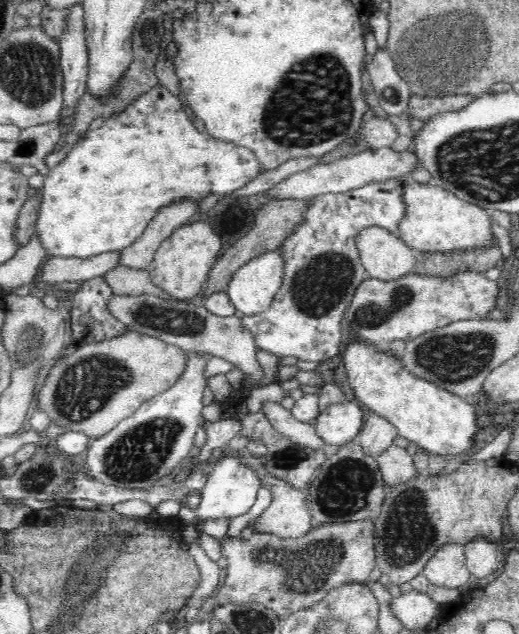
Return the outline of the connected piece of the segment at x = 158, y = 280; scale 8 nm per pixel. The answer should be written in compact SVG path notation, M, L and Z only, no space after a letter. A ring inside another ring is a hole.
M205 221L187 222L177 226L171 235L160 243L148 272L152 282L161 287L165 293L177 300L191 300L201 293L203 284L208 282L208 275L221 251L221 240L209 223Z

